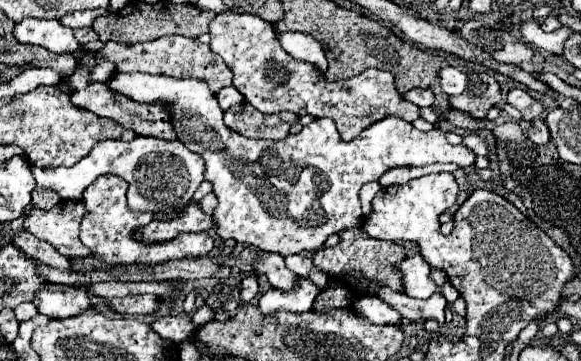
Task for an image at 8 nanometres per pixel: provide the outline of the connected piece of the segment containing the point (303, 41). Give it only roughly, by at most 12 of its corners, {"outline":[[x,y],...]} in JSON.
{"outline":[[274,31],[294,59],[328,69],[322,45],[310,35]]}

